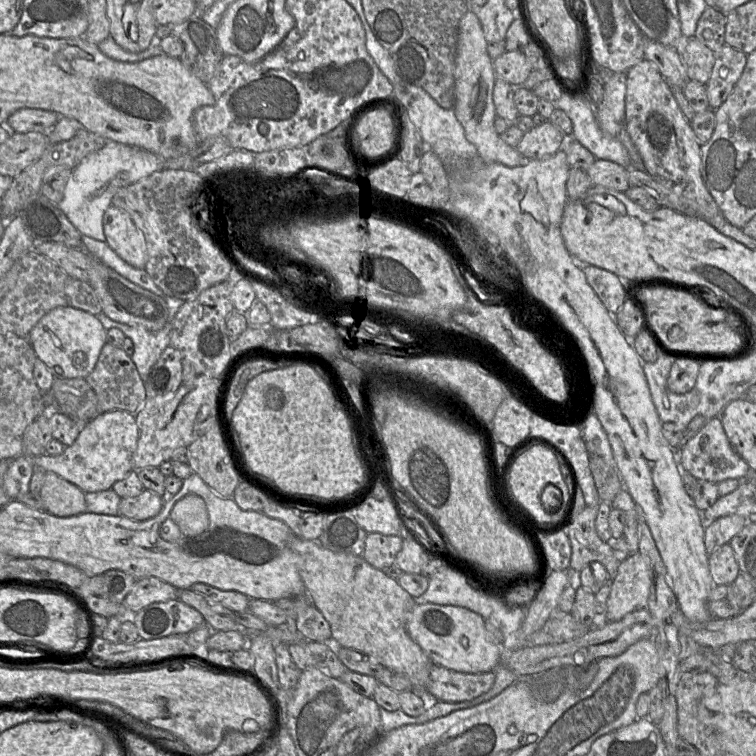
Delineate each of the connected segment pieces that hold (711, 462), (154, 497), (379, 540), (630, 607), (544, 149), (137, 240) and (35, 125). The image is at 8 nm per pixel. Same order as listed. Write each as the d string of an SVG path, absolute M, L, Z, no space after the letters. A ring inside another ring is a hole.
M720 417L710 419L678 453L678 462L697 480L715 484L726 479L744 480L749 474L749 465L739 456L726 436Z
M144 489L138 496L123 498L119 514L131 520L144 521L155 517L162 509L165 497Z
M368 533L362 558L373 568L383 570L395 562L402 545L403 539L400 536Z
M639 552L632 553L619 563L611 592L607 599L605 616L608 622L616 622L625 615L646 608L651 587L651 570L648 559Z
M548 120L524 133L516 149L525 160L544 159L562 149L566 142L563 132Z
M111 205L103 215L106 243L128 264L145 268L147 247L142 231L128 213Z
M21 108L12 113L7 121L7 128L15 133L47 133L58 121L57 113L35 108Z

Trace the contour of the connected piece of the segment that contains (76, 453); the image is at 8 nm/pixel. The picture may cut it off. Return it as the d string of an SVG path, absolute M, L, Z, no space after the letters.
M112 410L99 414L82 425L75 442L67 446L62 454L33 457L33 462L36 467L45 472L56 473L85 493L108 490L134 470L134 453L138 437L135 414L124 410Z

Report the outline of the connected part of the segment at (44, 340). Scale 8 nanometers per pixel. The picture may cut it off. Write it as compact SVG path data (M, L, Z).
M59 306L46 313L32 328L28 340L37 357L58 378L85 378L94 369L106 344L107 330L96 315L72 306Z

